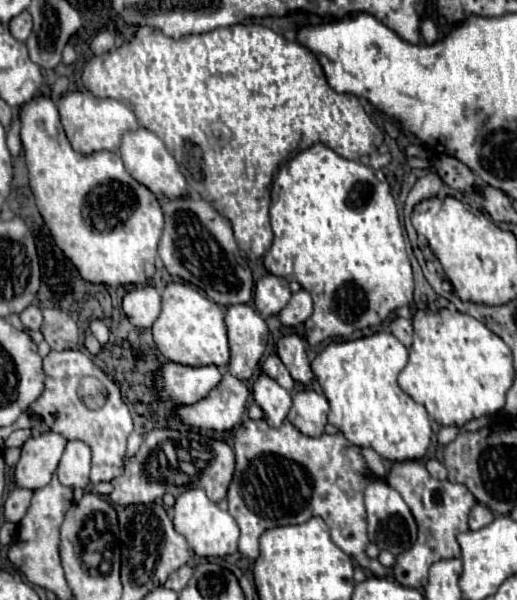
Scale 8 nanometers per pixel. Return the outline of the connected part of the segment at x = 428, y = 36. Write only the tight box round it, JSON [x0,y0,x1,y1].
[420,18,438,44]

